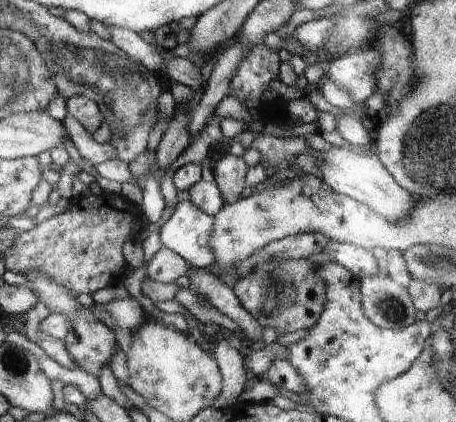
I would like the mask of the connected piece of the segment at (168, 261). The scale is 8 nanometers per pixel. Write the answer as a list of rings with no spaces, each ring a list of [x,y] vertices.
[[[163,245],[148,263],[147,276],[156,283],[174,284],[176,279],[192,270],[183,257]]]

